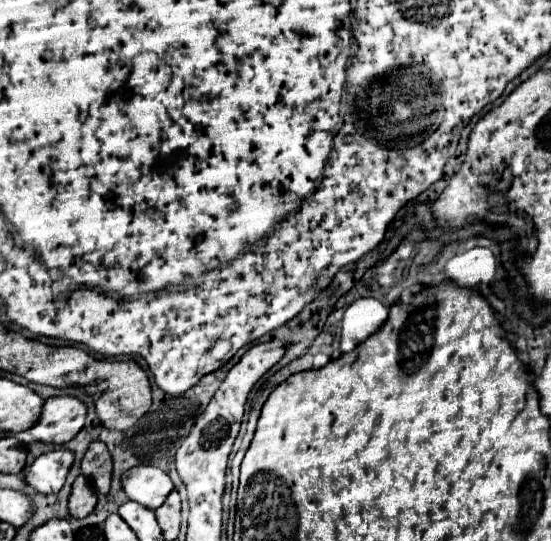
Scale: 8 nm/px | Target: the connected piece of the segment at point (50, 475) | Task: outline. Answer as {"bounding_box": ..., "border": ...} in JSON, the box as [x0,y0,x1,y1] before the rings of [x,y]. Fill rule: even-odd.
{"bounding_box":[23,450,73,494],"border":[[[69,450],[47,452],[23,468],[23,480],[39,494],[57,494],[65,484],[65,476],[71,464],[73,452]]]}

